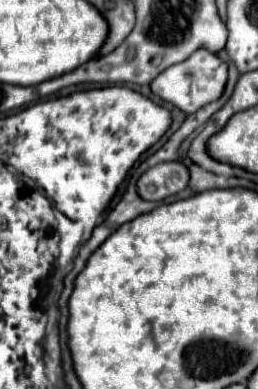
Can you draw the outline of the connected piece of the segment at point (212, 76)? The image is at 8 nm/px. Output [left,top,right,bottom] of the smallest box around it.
[151,50,227,114]

